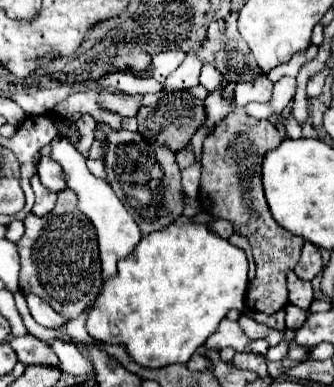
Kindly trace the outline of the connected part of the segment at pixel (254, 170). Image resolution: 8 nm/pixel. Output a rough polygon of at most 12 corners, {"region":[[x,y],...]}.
{"region":[[242,107],[206,137],[200,207],[252,245],[246,309],[288,305],[304,237],[262,187],[274,123]]}

